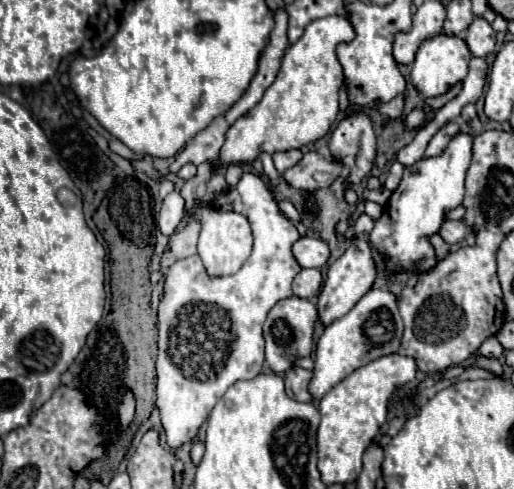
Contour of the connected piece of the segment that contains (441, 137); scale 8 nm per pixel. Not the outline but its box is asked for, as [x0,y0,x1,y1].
[425,122,461,156]

